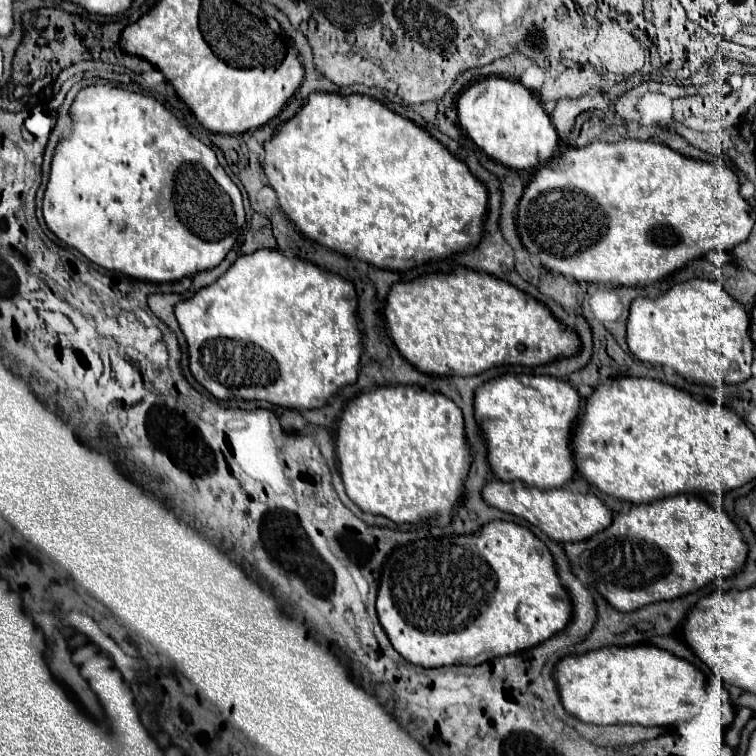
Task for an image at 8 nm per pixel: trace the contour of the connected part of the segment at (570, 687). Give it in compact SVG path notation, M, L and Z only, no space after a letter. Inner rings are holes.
M627 646L601 648L579 656L565 656L555 670L561 702L569 714L587 724L641 724L641 726L669 726L697 716L707 698L703 672L691 662L669 654L657 646Z

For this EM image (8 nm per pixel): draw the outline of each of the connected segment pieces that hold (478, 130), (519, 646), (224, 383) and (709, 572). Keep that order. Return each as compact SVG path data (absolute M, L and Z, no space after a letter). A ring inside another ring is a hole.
M489 76L473 82L457 100L457 116L461 128L479 148L509 168L535 168L559 148L557 130L539 98L523 84L509 78Z
M495 520L477 534L425 538L393 550L383 566L377 614L393 648L405 660L423 668L439 668L453 664L475 666L495 656L529 650L565 630L573 604L557 576L549 548L525 526Z
M257 250L251 254L239 256L233 266L211 286L201 288L193 298L179 302L175 306L175 316L177 322L187 338L189 344L189 368L195 380L205 386L217 400L231 400L231 398L241 398L241 400L265 400L271 404L279 404L285 408L293 410L315 410L323 408L327 400L341 390L347 384L355 384L357 380L357 370L359 370L359 360L361 360L361 350L363 350L363 334L359 330L359 318L357 318L357 292L355 286L341 278L339 274L327 272L311 262L299 260L299 258L287 258L279 250Z
M687 494L669 496L655 500L651 504L633 506L629 512L615 514L613 524L583 542L563 544L575 576L601 592L611 606L621 612L631 612L635 608L643 608L647 604L675 600L689 592L703 588L711 580L726 579L743 570L749 554L749 546L737 528L737 524L721 510L705 504L703 500L689 498Z

